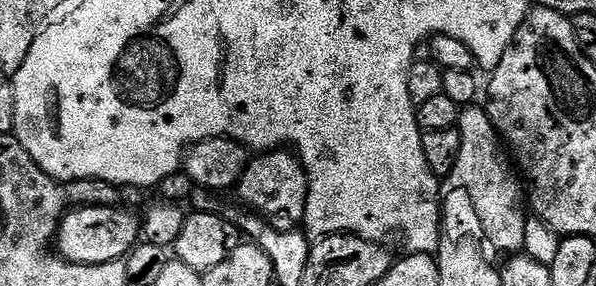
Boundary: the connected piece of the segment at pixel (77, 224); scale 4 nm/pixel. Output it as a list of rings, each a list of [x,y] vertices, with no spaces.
[[[79,206],[63,218],[56,235],[56,250],[67,262],[99,266],[125,259],[140,242],[139,215],[113,206]]]

